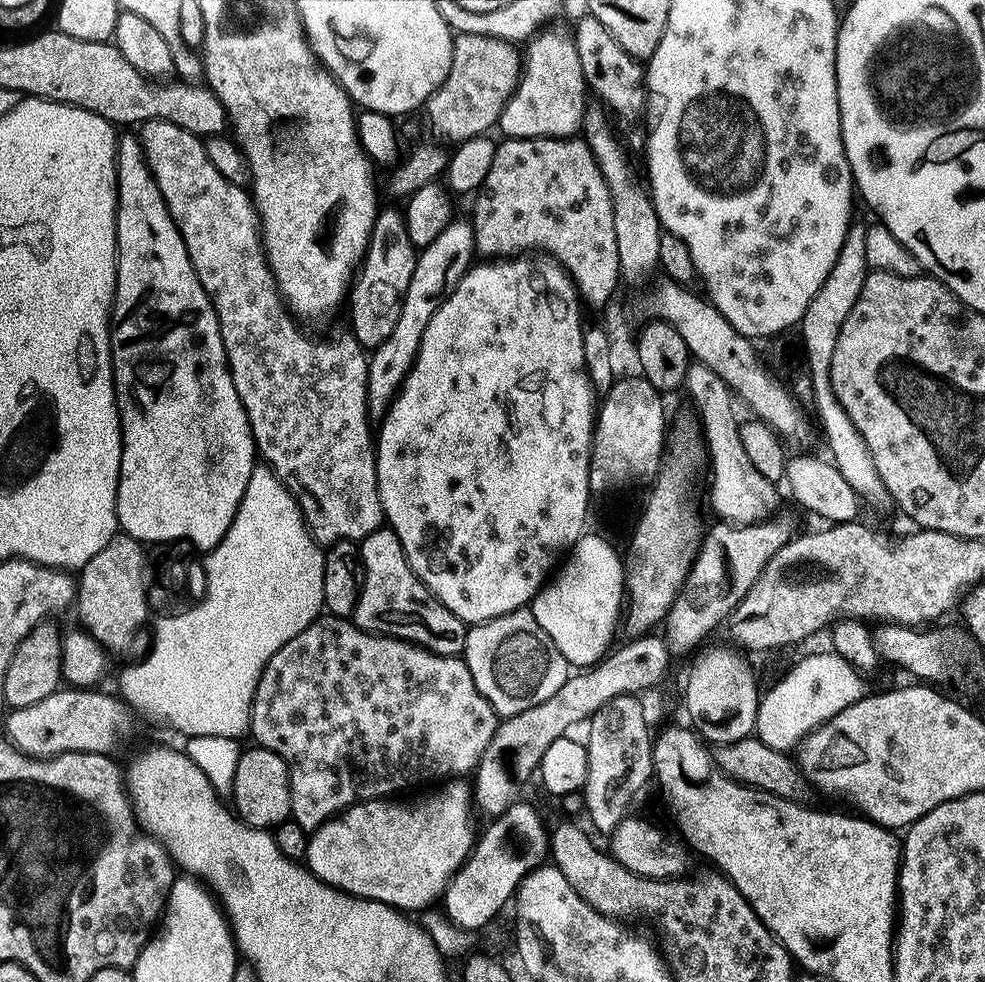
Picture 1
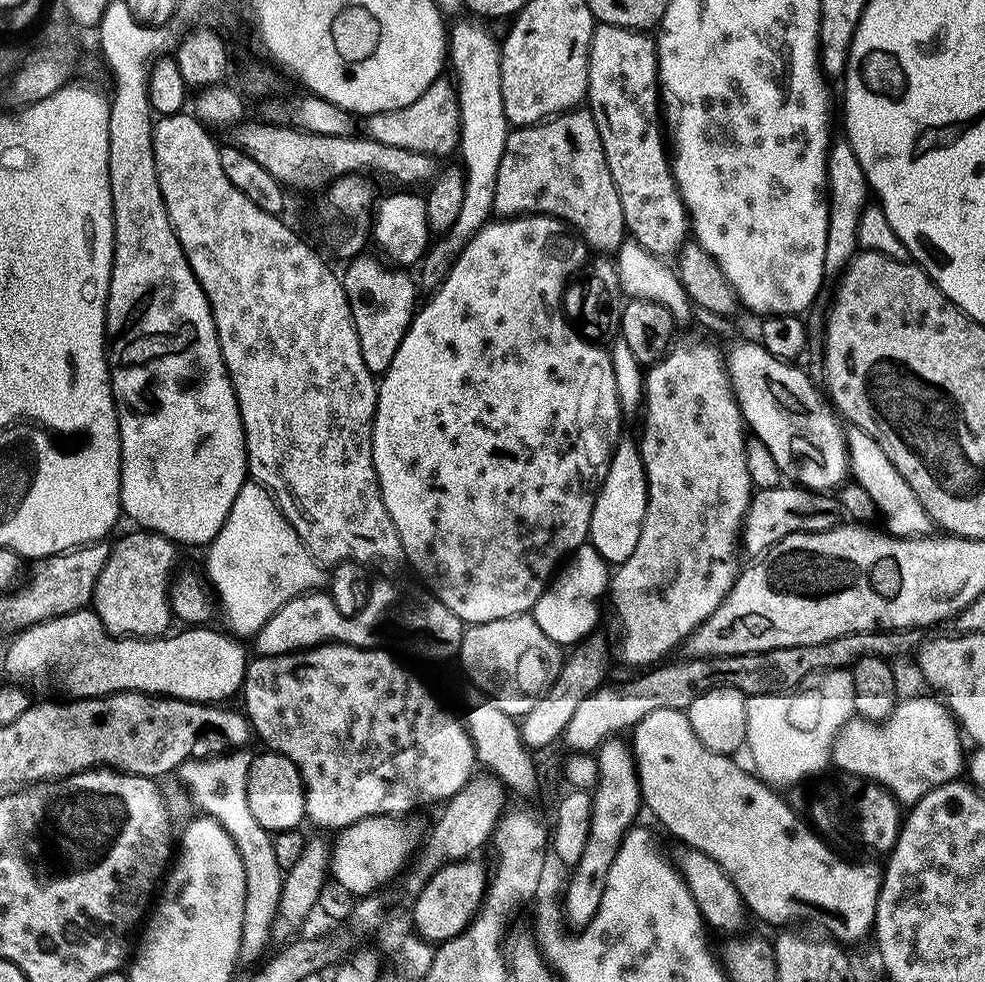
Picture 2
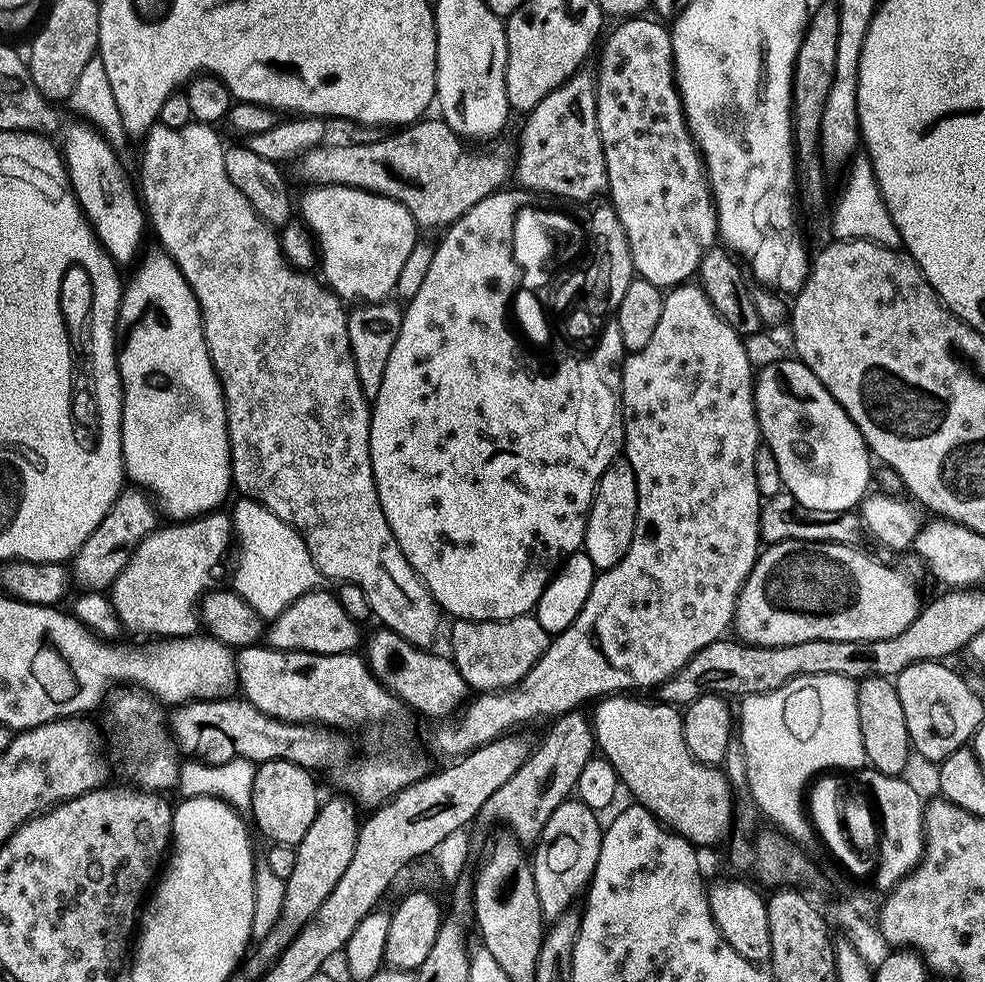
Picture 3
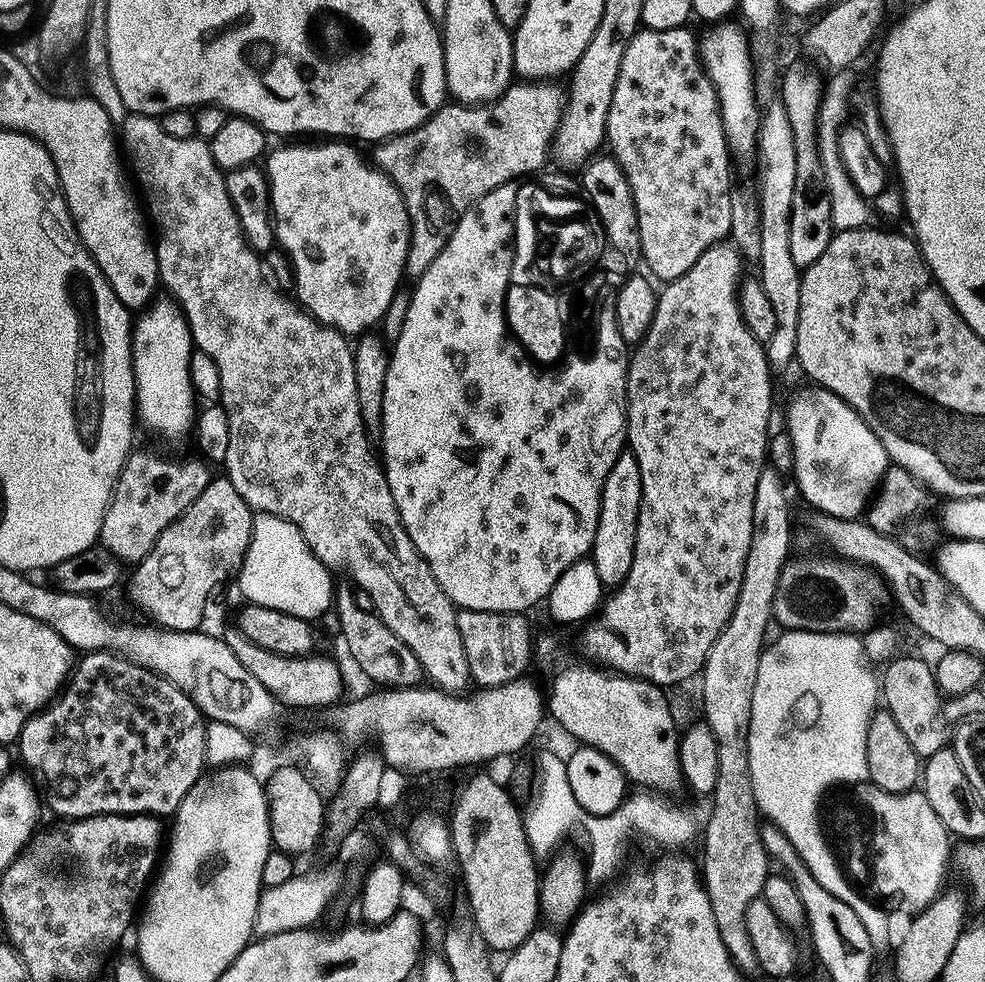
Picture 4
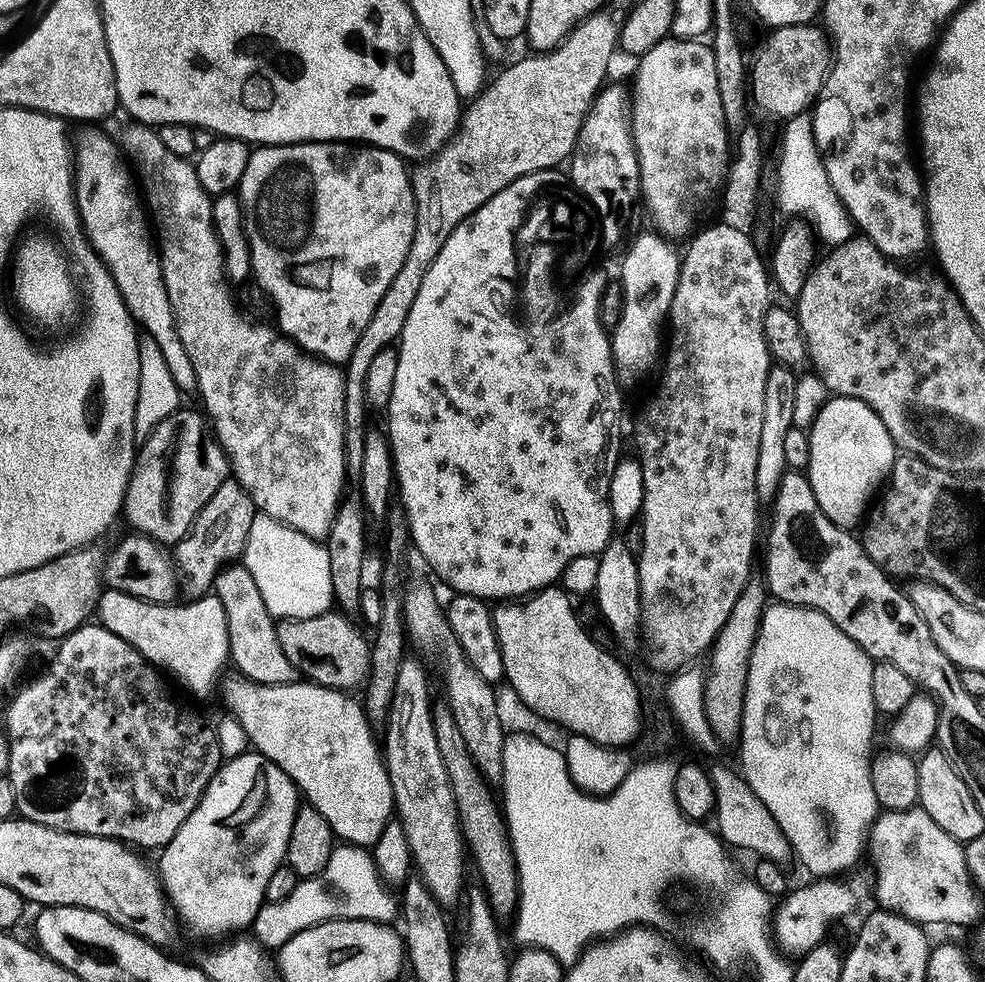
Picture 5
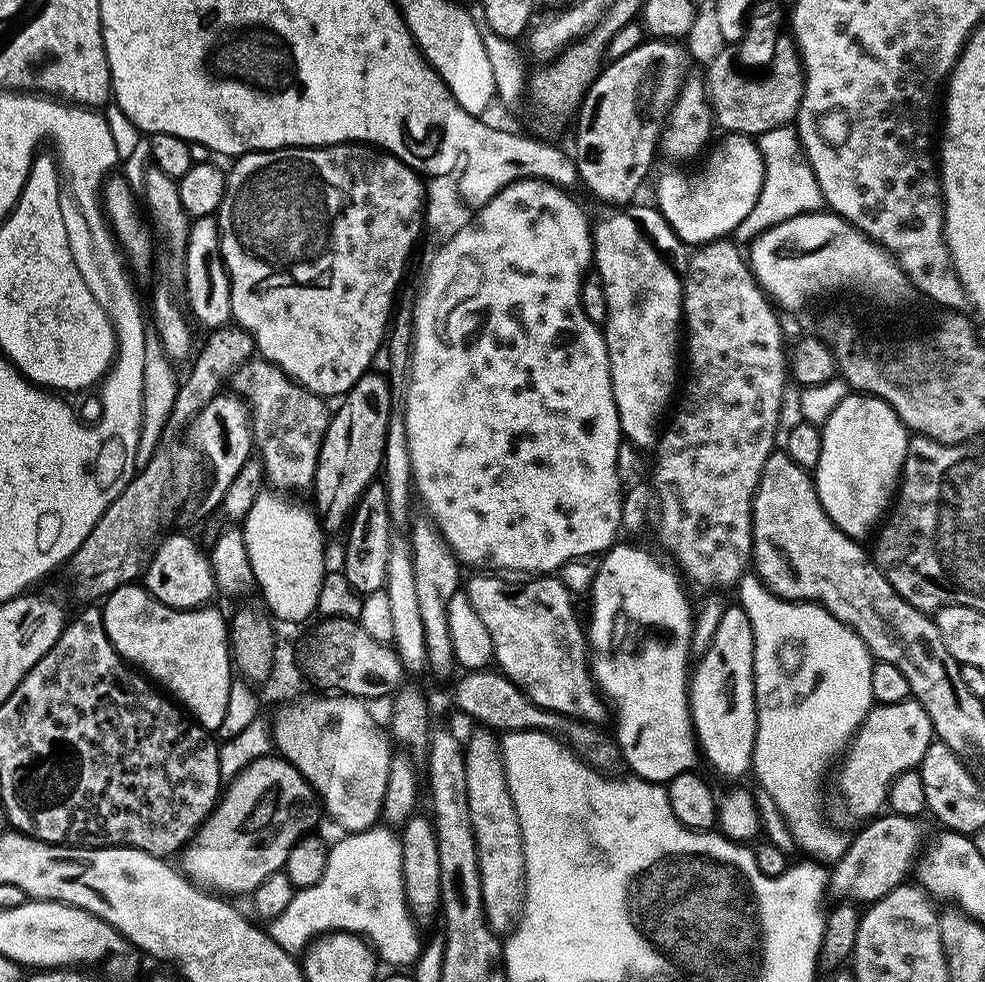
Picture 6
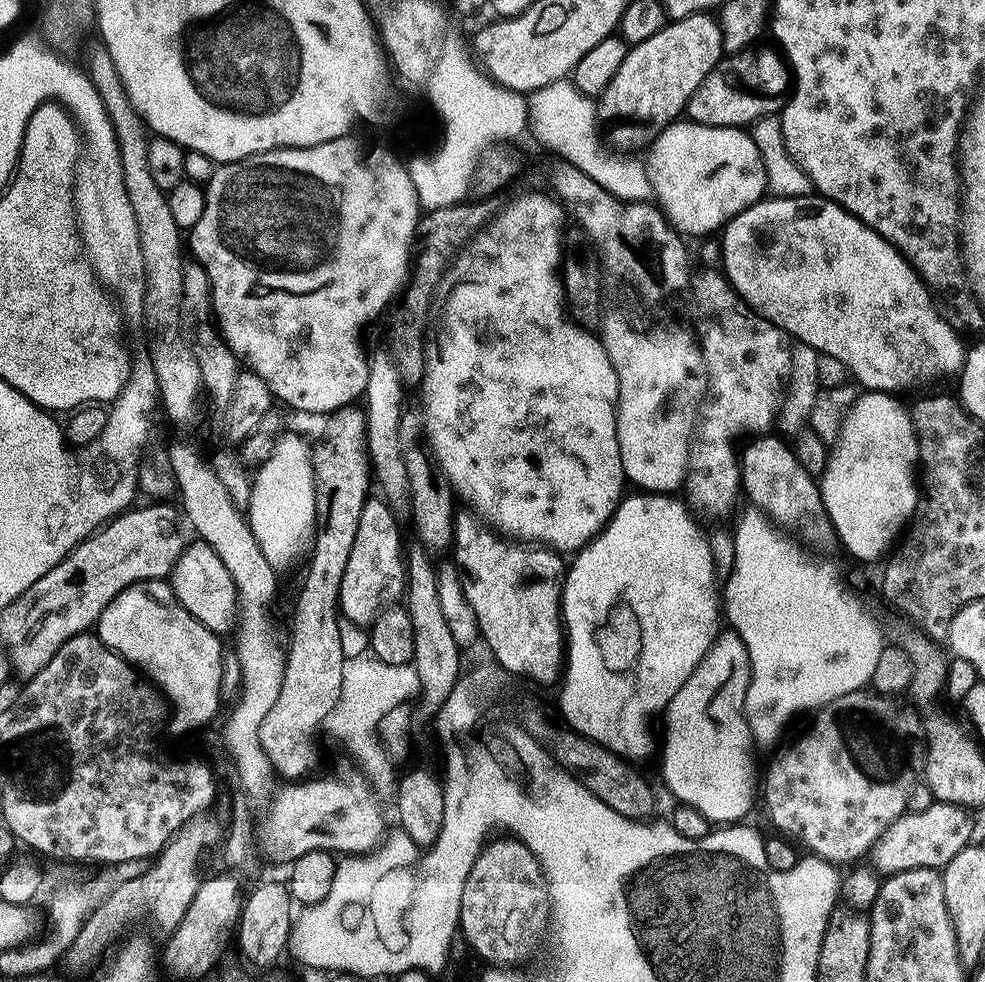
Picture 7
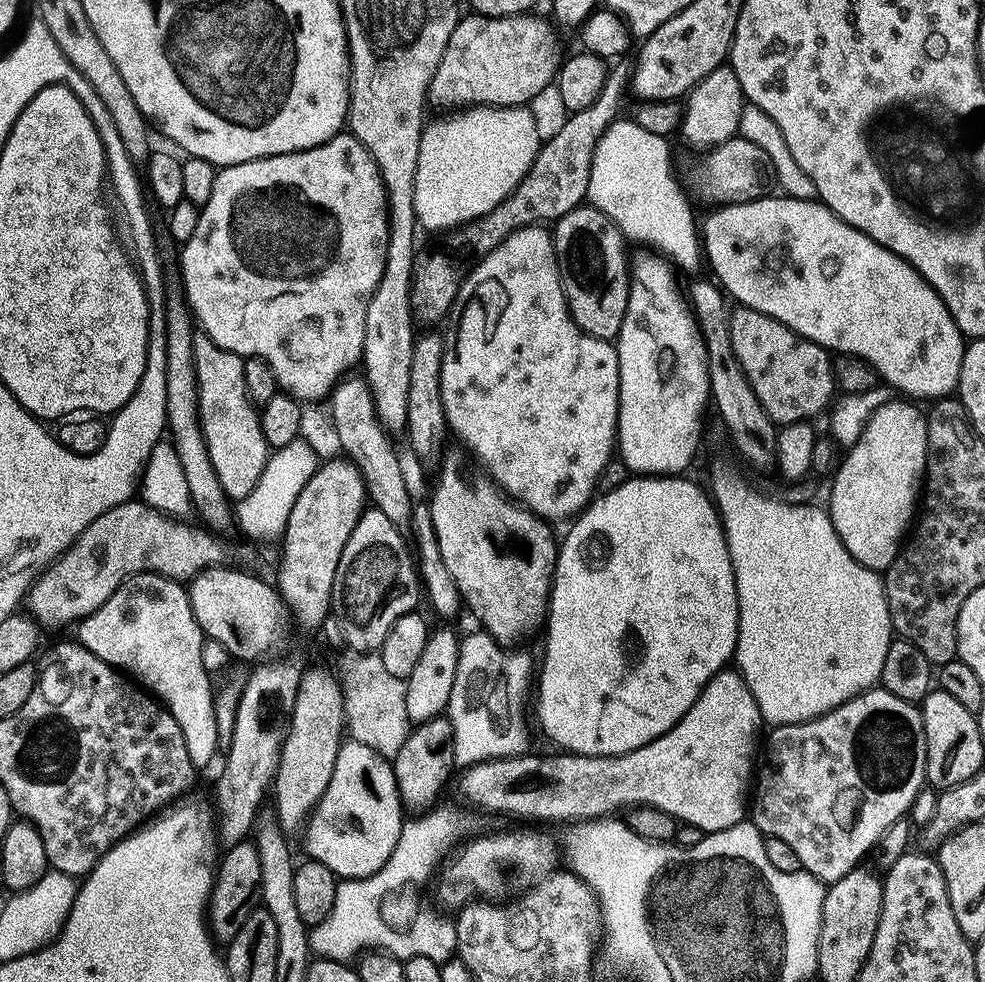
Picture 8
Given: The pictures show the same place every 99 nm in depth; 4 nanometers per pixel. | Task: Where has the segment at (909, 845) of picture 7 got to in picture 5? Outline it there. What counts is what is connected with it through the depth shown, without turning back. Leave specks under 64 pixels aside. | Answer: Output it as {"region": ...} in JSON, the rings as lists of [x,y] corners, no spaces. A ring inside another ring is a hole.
{"region":[[[816,878],[811,881],[813,884],[804,884],[801,888],[796,888],[787,893],[779,901],[774,910],[774,940],[785,953],[793,952],[793,957],[799,958],[808,952],[815,944],[821,943],[825,939],[824,931],[834,920],[840,920],[843,916],[848,916],[856,908],[856,888],[852,884],[847,884],[844,878]]]}

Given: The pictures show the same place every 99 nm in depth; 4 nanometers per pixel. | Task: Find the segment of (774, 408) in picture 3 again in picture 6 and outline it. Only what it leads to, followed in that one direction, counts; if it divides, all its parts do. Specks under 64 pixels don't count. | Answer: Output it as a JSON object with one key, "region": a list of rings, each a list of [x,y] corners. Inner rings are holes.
{"region":[[[849,394],[822,425],[820,436],[821,456],[814,469],[818,498],[826,514],[847,536],[864,538],[868,531],[871,533],[881,523],[893,503],[900,482],[900,471],[904,469],[909,429],[905,428],[898,414],[885,400],[867,394]]]}

